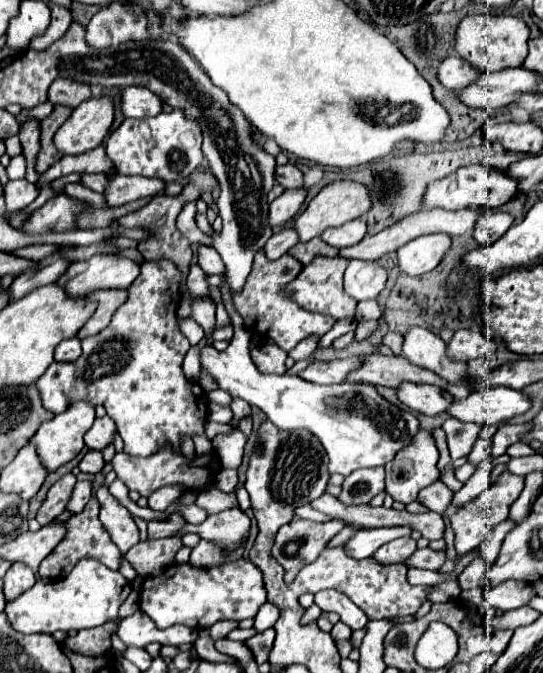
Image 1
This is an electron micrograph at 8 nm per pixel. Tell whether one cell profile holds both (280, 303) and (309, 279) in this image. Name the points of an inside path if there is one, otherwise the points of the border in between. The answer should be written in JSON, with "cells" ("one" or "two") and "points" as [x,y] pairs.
{"cells":"two","points":[[304,266],[301,274],[291,284],[286,286],[286,294],[301,307],[315,313],[332,315],[336,320]]}

